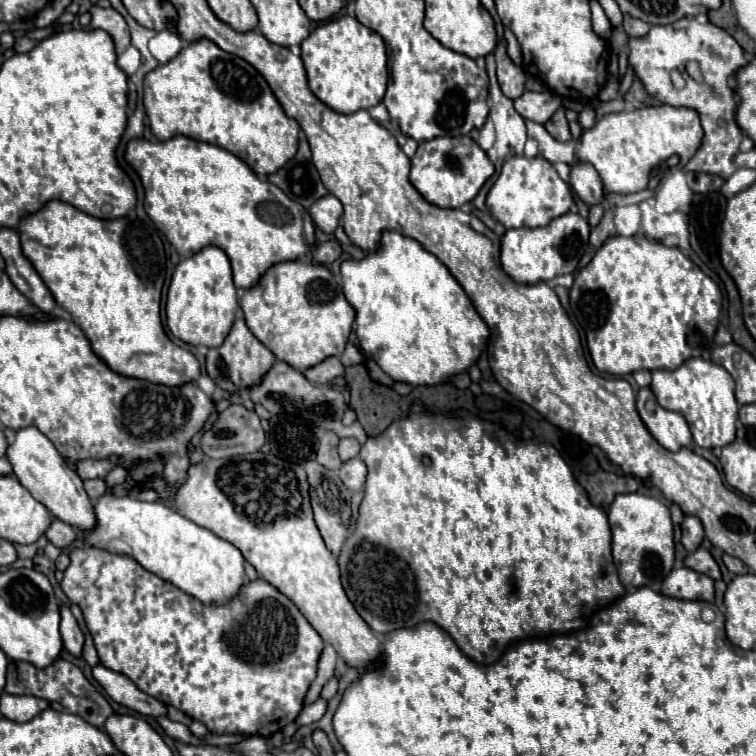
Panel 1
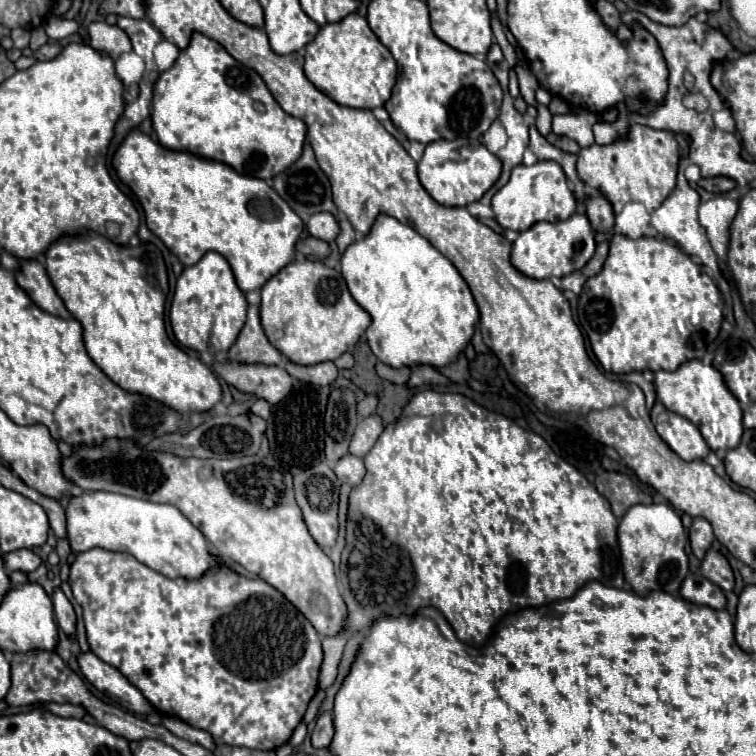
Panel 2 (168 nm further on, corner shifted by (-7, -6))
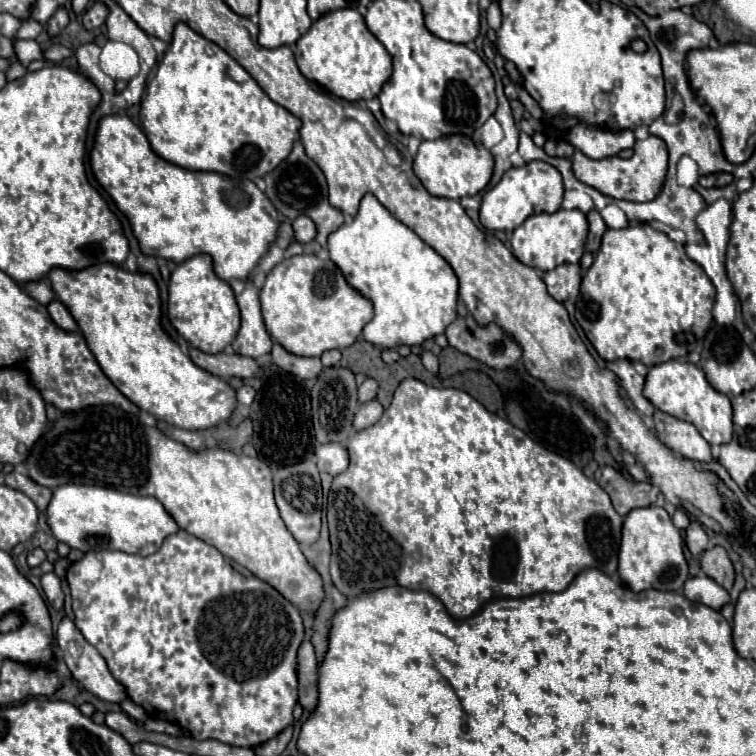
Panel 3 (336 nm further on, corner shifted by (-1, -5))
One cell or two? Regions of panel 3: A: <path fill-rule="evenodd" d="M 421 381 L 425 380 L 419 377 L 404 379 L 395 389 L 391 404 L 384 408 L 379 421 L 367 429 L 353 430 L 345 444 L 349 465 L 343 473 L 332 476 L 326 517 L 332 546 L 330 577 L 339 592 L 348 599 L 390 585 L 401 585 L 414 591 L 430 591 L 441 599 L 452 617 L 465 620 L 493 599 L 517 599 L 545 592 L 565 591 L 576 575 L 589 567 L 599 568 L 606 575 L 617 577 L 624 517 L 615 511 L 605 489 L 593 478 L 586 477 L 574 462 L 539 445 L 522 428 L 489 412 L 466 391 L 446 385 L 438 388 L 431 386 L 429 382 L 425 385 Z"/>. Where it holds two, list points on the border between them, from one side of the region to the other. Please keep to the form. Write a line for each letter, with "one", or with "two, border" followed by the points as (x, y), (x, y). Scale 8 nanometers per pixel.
A: one

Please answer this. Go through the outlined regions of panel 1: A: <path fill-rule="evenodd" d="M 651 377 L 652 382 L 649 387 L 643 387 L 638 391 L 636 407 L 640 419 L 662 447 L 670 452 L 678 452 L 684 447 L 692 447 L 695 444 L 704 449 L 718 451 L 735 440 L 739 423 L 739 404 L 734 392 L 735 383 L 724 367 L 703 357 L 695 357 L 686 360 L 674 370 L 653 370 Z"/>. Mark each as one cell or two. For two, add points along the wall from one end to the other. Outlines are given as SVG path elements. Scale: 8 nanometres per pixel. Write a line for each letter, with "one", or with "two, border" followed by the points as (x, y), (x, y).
A: two, border (648, 387), (663, 407), (677, 411), (684, 418), (694, 443)

